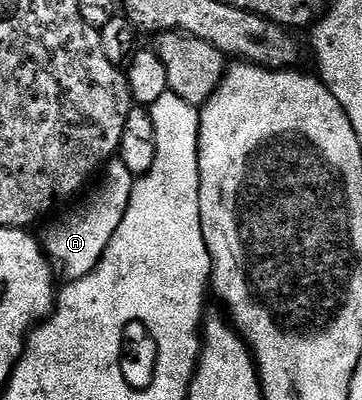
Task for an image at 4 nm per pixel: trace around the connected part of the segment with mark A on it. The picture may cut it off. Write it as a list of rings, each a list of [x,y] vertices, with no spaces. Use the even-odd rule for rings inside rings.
[[[113,158],[103,168],[99,179],[92,200],[84,207],[84,215],[64,215],[57,223],[50,224],[48,232],[42,235],[42,246],[49,260],[68,281],[86,277],[95,269],[106,253],[106,245],[110,245],[110,237],[114,237],[118,225],[122,225],[122,217],[126,217],[126,209],[130,205],[134,177],[122,160]]]

